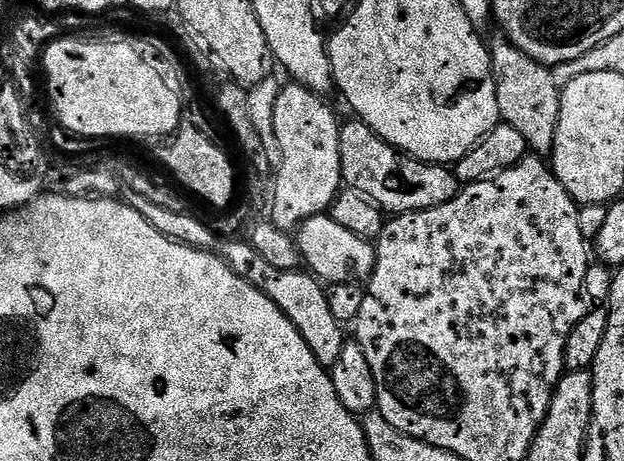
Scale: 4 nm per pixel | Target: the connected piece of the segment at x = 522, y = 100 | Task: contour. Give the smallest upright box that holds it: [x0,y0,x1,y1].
[492,38,561,158]

